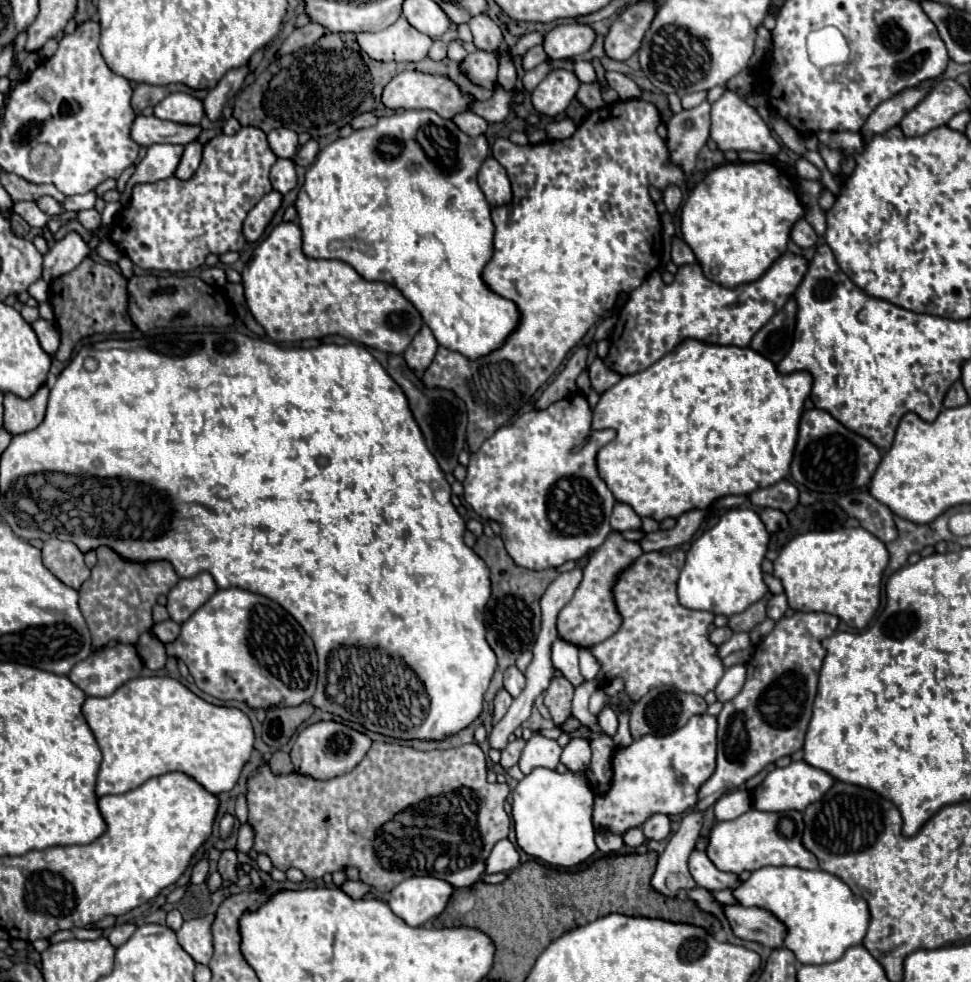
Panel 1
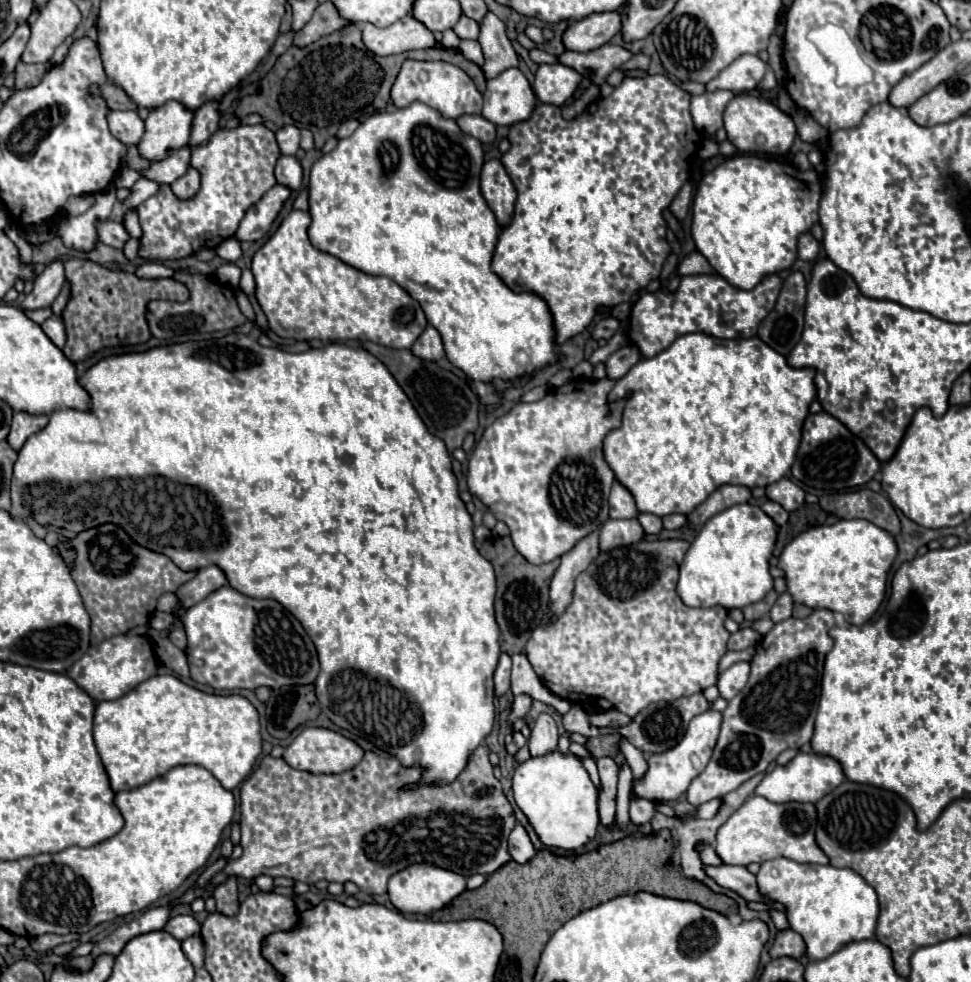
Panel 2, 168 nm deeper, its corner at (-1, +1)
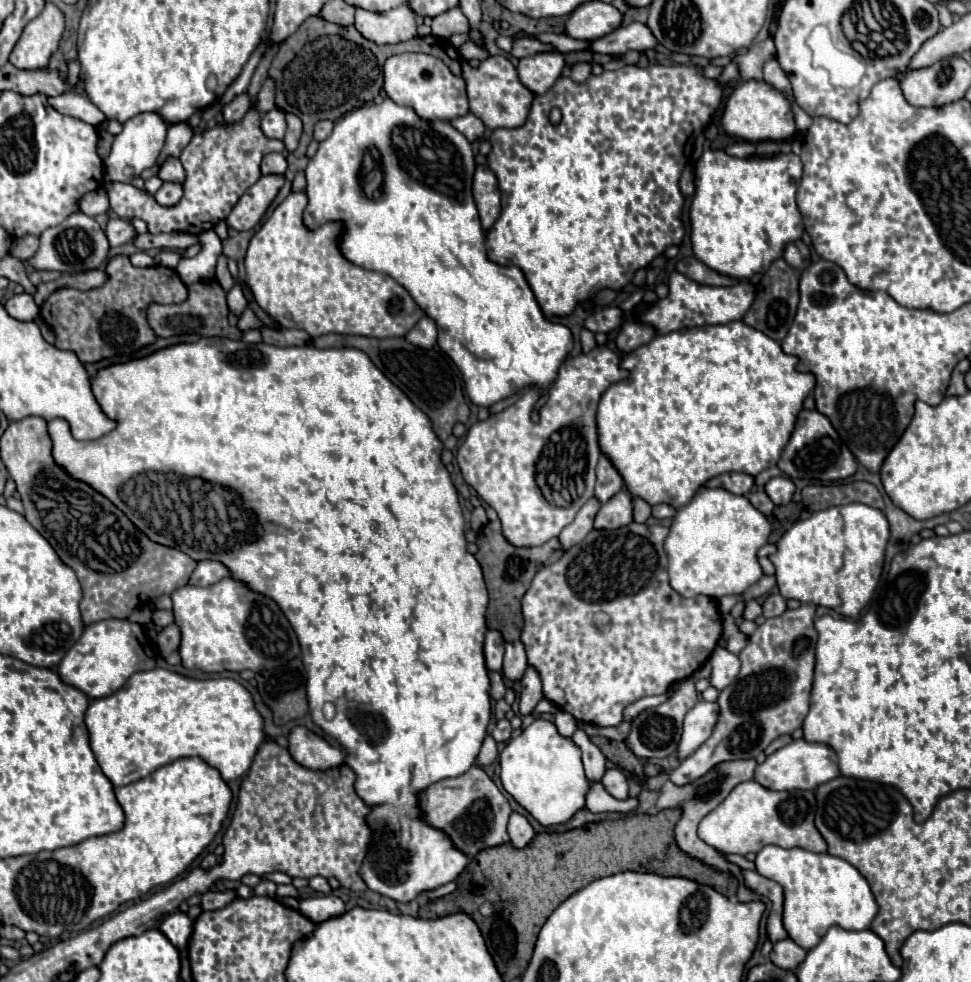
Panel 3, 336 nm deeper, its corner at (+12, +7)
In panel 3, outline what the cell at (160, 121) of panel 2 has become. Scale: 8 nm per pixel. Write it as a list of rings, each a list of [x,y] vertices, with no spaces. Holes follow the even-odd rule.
[[[143,112],[141,116],[133,116],[133,120],[127,120],[121,134],[115,136],[111,154],[105,158],[105,178],[117,180],[117,182],[131,182],[137,178],[145,168],[153,166],[153,160],[157,160],[167,136],[167,124],[157,116],[155,112]]]

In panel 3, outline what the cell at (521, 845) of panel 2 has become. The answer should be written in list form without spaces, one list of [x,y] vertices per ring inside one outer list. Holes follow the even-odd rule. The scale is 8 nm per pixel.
[[[517,812],[511,814],[511,818],[509,818],[509,826],[507,826],[507,832],[509,832],[511,844],[513,844],[515,848],[523,848],[523,846],[527,846],[529,840],[535,836],[535,830],[533,830],[531,822],[527,820],[527,816],[517,814]]]

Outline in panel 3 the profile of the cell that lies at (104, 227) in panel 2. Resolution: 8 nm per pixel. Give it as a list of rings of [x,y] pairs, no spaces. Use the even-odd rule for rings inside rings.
[[[111,218],[111,220],[107,222],[105,234],[107,234],[111,246],[127,244],[127,242],[131,242],[131,240],[137,236],[133,224],[127,222],[127,220],[121,220],[121,218]]]

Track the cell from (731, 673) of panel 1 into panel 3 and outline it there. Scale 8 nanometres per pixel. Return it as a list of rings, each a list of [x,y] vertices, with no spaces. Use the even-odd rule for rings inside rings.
[[[721,646],[715,648],[715,652],[709,658],[709,664],[713,668],[709,680],[717,690],[723,690],[725,686],[729,686],[735,680],[735,676],[739,674],[739,668],[741,668],[739,658],[735,654],[731,654],[729,650],[721,648]]]

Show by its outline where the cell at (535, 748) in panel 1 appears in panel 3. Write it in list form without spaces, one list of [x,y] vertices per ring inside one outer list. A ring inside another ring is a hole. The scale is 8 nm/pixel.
[[[527,666],[523,678],[521,678],[521,698],[519,698],[519,710],[521,714],[531,714],[535,704],[543,698],[541,692],[541,678],[533,666]]]

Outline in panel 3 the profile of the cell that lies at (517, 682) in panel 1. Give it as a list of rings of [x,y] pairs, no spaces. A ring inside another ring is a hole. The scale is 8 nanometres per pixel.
[[[521,640],[505,644],[505,660],[503,660],[503,674],[509,680],[519,680],[525,672],[527,666],[527,656],[525,656],[525,646]]]

